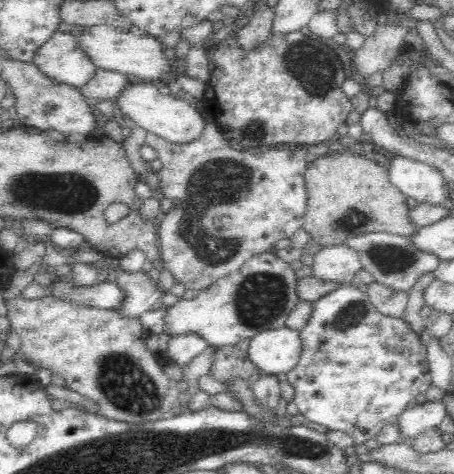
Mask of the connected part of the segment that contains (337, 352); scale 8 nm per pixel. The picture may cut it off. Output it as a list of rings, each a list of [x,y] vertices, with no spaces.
[[[345,284],[336,291],[329,293],[327,296],[320,297],[315,301],[315,309],[303,329],[300,329],[301,338],[303,338],[302,353],[297,365],[290,369],[286,374],[286,379],[293,385],[295,389],[294,402],[298,407],[301,415],[304,415],[308,421],[316,423],[328,428],[331,431],[342,431],[350,434],[353,439],[353,445],[363,445],[368,439],[376,438],[381,429],[386,425],[394,425],[397,417],[401,412],[405,411],[406,405],[415,400],[417,395],[426,393],[426,390],[432,385],[432,375],[430,374],[428,364],[428,353],[425,343],[421,339],[420,333],[405,318],[401,316],[393,316],[392,314],[384,314],[377,310],[360,287]]]

